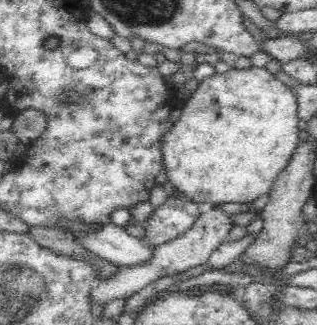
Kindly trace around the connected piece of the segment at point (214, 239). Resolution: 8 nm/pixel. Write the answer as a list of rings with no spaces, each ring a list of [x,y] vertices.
[[[203,209],[200,217],[196,219],[196,223],[188,231],[168,243],[155,247],[153,253],[148,257],[148,261],[142,261],[136,265],[118,265],[117,271],[111,277],[99,280],[98,285],[91,287],[88,304],[90,307],[92,305],[104,306],[115,299],[127,298],[160,278],[185,272],[196,265],[205,264],[216,247],[222,241],[229,239],[228,231],[234,225],[226,211]]]

